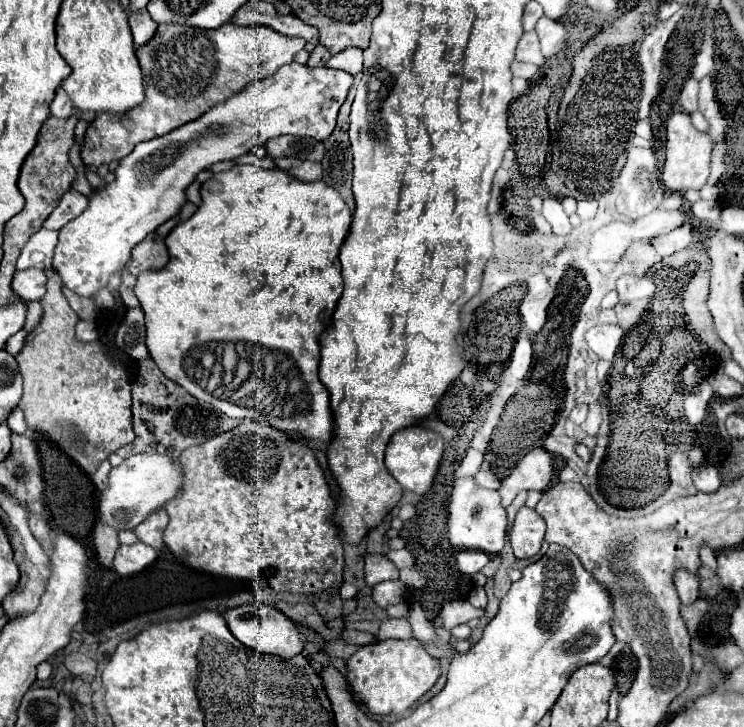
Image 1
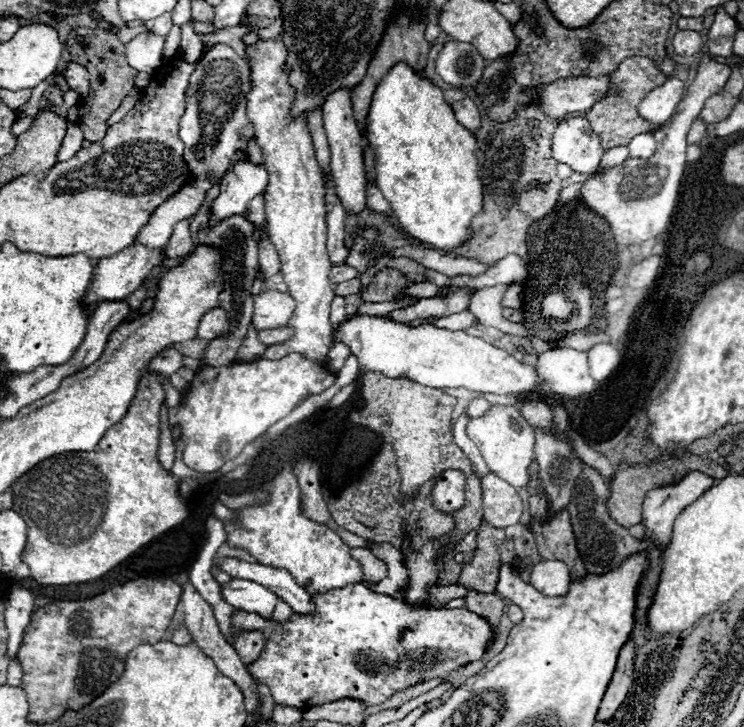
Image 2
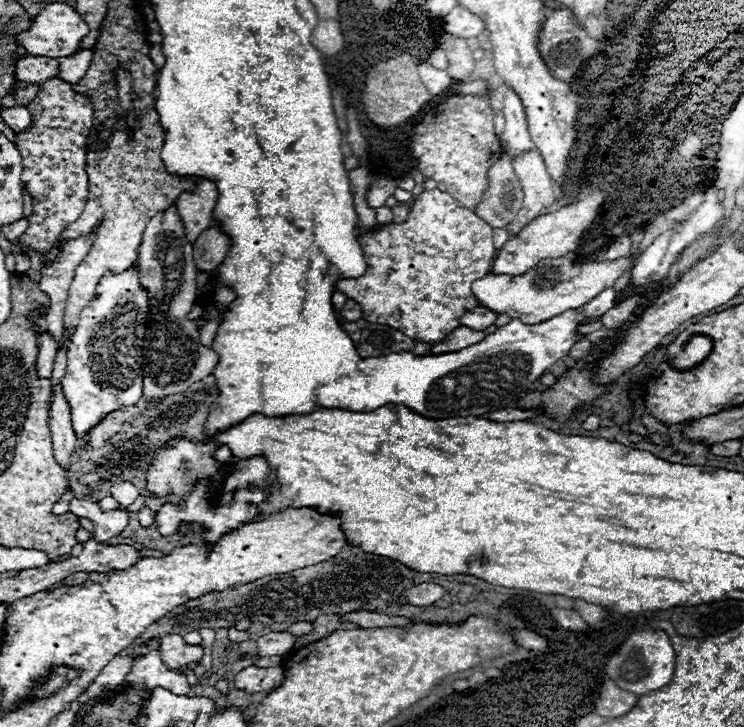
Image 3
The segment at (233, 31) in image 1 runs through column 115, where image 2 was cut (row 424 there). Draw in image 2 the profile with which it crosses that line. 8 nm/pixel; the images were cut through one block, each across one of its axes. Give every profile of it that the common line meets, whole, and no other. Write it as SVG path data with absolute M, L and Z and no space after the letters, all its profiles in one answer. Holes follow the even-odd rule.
M146 374L140 378L138 382L138 392L134 396L134 402L130 402L130 410L126 412L126 418L122 418L122 422L114 424L98 442L96 450L92 452L66 452L54 458L48 458L44 462L40 462L38 466L34 466L30 472L26 472L22 478L18 478L18 482L12 486L12 494L14 494L14 512L20 514L24 518L24 522L30 526L28 528L28 542L26 548L22 552L22 562L28 564L28 568L32 570L32 578L40 584L46 586L66 586L66 584L80 584L80 582L90 582L96 578L106 576L110 570L114 570L116 566L120 566L122 562L126 562L130 556L134 556L138 550L142 550L144 546L148 546L152 540L156 540L160 534L180 526L188 516L188 504L186 500L178 494L178 480L174 474L166 472L160 462L158 462L158 436L160 436L160 406L164 402L164 390L162 384L156 376Z

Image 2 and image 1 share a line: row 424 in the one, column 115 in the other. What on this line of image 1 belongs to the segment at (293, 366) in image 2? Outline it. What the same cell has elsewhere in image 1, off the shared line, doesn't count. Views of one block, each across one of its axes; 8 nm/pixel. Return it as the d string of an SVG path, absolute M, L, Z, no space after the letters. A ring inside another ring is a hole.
M290 62L270 78L252 82L242 92L232 94L224 104L212 106L206 114L202 114L198 120L192 120L166 136L140 142L136 148L120 160L120 166L116 168L116 180L110 182L104 190L94 192L90 198L88 208L68 222L60 230L58 246L54 250L52 268L60 274L66 288L76 292L78 296L92 298L100 288L108 284L110 274L122 272L126 262L130 260L130 250L134 244L142 242L150 232L154 232L160 224L170 220L174 214L178 214L180 206L186 202L186 188L194 182L196 174L210 168L216 162L222 160L234 160L246 152L250 152L254 146L260 146L268 142L270 138L292 134L292 136L310 136L316 140L326 140L334 126L336 126L336 114L340 104L346 100L346 94L352 86L352 76L342 70L332 68L310 68L298 62Z

